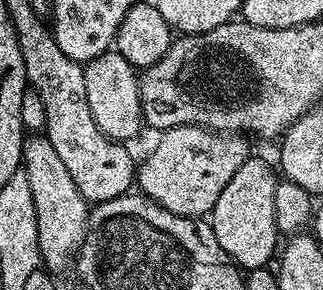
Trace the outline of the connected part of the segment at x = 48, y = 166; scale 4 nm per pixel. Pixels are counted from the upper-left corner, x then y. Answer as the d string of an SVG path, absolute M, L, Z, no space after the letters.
M33 133L26 138L21 150L21 167L27 177L27 185L31 185L44 270L50 273L65 271L68 267L70 270L74 266L75 256L85 245L85 236L89 234L90 204L83 193L79 193L75 181L71 181L67 165L63 165L59 153L55 153L55 145L51 145L44 134Z

